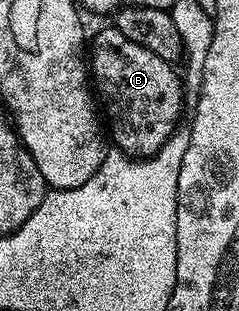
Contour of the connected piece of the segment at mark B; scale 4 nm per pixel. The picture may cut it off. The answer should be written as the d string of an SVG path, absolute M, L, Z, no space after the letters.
M108 24L108 27L105 30L100 30L96 35L91 35L90 38L90 78L94 83L94 90L97 95L100 94L104 97L104 102L108 105L108 114L112 117L112 138L117 147L123 150L125 154L129 156L151 156L156 154L162 147L164 147L165 140L168 139L169 136L176 130L176 127L181 125L182 118L180 118L180 113L186 110L185 99L184 99L184 84L181 78L181 75L178 73L178 70L175 70L173 63L169 61L167 58L163 58L162 56L158 56L154 52L150 50L150 48L146 48L142 44L135 42L134 40L127 38L122 34L122 32L118 32L115 28L115 25Z

